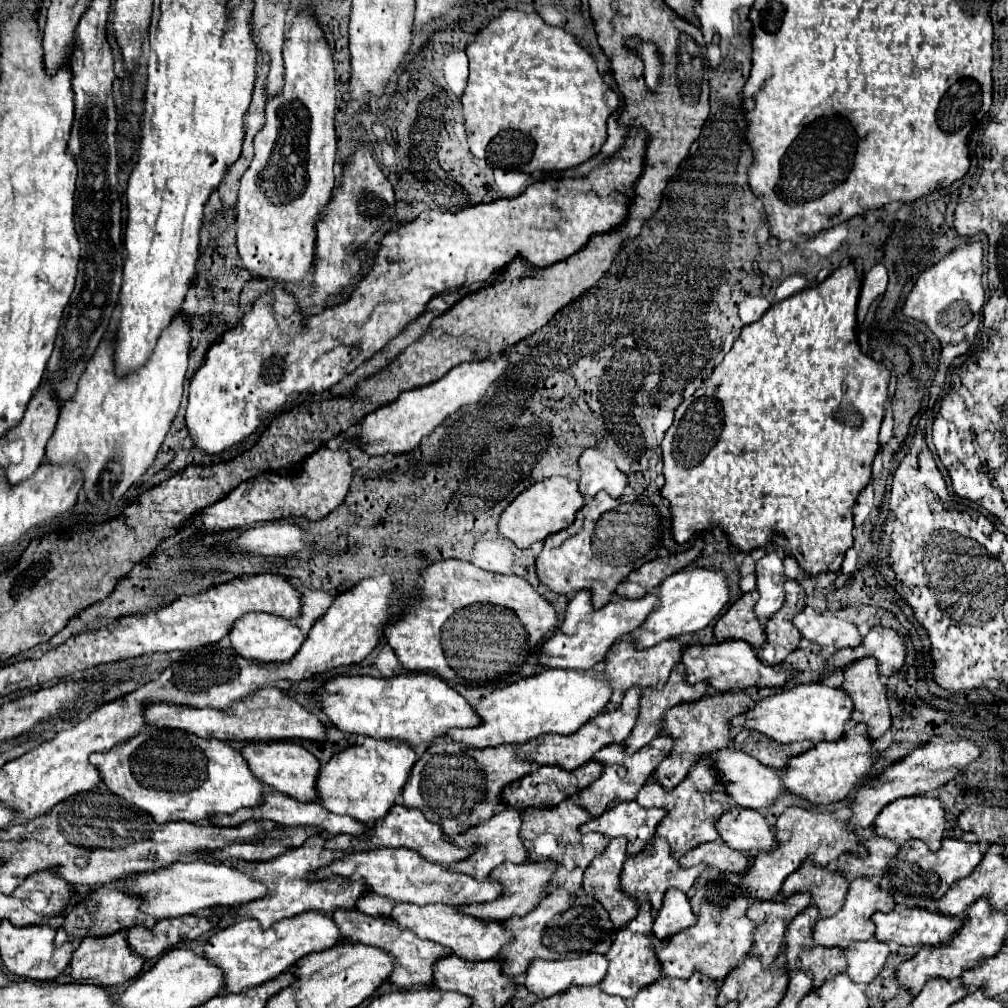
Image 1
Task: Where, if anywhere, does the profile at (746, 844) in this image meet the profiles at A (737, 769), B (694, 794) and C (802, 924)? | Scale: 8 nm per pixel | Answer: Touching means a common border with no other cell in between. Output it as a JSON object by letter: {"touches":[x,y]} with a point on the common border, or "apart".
{"A":{"touches":[747,807]},"B":{"touches":[721,818]},"C":"apart"}

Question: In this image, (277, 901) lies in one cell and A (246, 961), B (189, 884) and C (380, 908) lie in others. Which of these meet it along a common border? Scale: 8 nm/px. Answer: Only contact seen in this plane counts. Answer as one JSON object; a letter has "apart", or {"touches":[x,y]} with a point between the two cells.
{"A":{"touches":[283,919]},"B":{"touches":[256,879]},"C":{"touches":[359,897]}}

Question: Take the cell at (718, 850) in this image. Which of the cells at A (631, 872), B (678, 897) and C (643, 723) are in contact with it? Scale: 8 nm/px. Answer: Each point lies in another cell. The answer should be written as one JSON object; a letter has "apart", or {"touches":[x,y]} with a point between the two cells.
{"A":{"touches":[691,865]},"B":"apart","C":"apart"}

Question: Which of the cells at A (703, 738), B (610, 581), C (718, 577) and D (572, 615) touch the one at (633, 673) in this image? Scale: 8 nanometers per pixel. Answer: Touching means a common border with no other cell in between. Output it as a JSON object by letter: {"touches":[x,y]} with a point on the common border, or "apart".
{"A":"apart","B":"apart","C":{"touches":[651,645]},"D":{"touches":[612,645]}}

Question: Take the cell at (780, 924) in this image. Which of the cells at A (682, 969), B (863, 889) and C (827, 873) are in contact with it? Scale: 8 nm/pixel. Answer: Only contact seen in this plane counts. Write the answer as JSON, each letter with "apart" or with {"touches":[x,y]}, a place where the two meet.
{"A":{"touches":[753,922]},"B":"apart","C":{"touches":[798,891]}}

